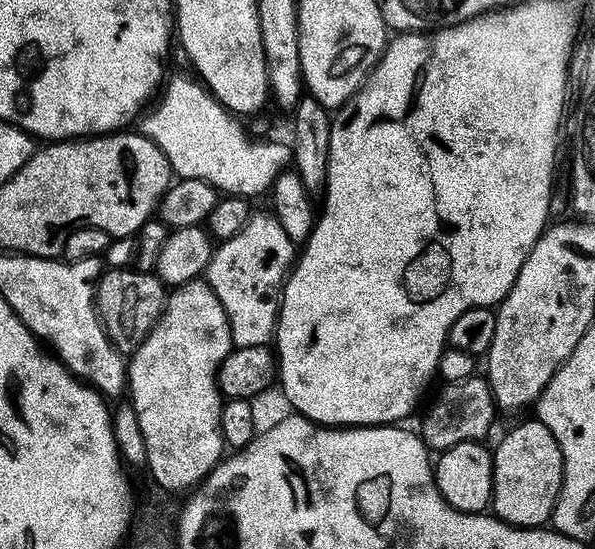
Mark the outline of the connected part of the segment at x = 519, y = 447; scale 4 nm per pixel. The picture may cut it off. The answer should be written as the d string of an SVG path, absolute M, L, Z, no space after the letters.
M530 418L526 424L511 429L492 455L492 515L516 528L546 527L552 521L565 481L563 450L559 450L555 434L551 434L541 420Z

